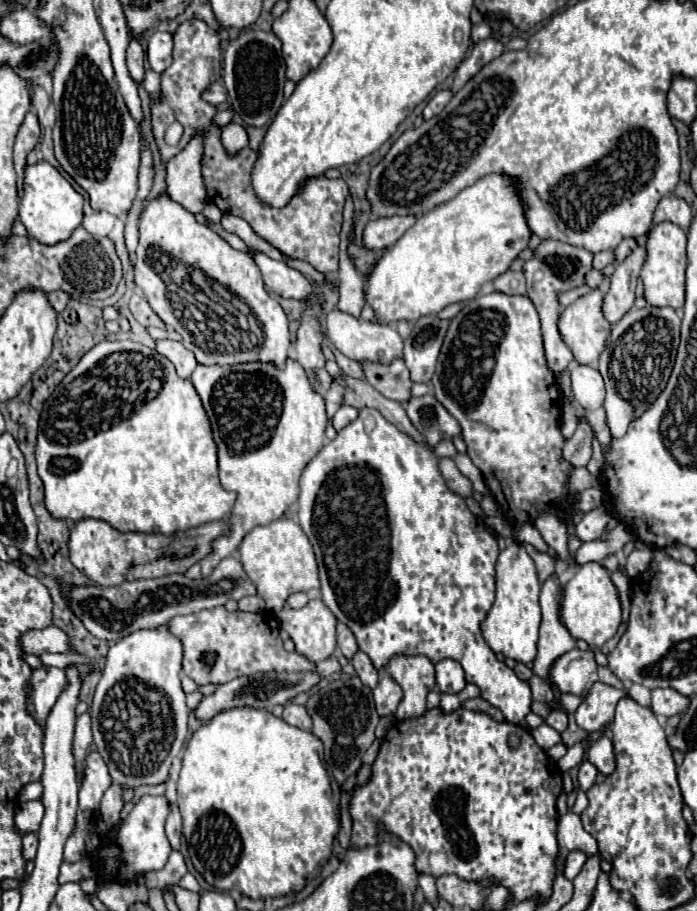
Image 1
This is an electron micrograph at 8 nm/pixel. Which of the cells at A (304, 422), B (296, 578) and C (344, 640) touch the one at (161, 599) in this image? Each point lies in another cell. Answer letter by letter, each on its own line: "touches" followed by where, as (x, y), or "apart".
A: touches (210, 573)
B: touches (245, 574)
C: apart

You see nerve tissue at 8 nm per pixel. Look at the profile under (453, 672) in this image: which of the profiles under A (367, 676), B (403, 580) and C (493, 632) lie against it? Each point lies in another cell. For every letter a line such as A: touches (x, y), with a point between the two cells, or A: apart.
A: apart
B: touches (459, 663)
C: apart

